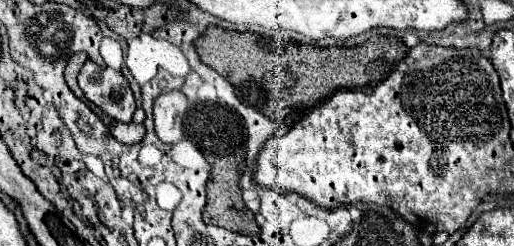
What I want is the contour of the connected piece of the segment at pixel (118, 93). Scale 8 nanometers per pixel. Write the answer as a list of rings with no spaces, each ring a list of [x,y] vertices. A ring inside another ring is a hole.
[[[88,59],[78,75],[78,85],[88,101],[100,107],[108,117],[122,123],[132,121],[136,103],[128,81],[120,71],[114,71],[110,67],[98,67]]]

